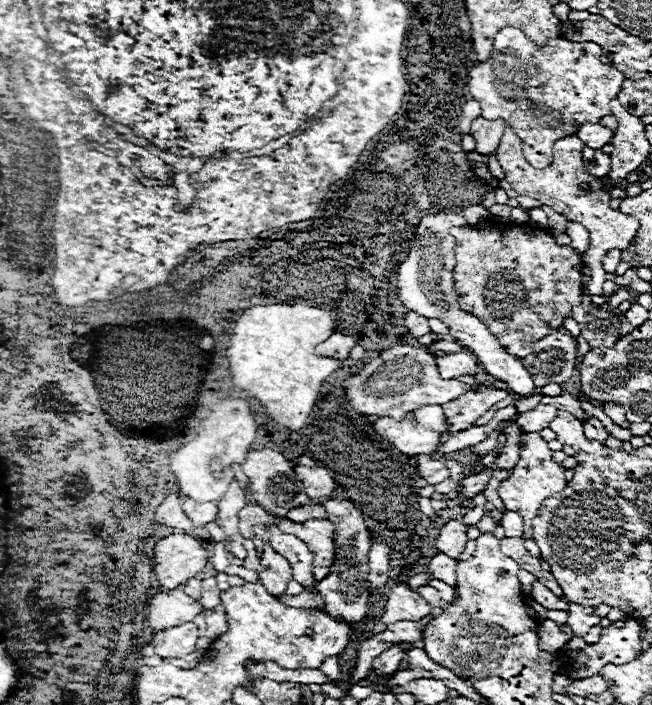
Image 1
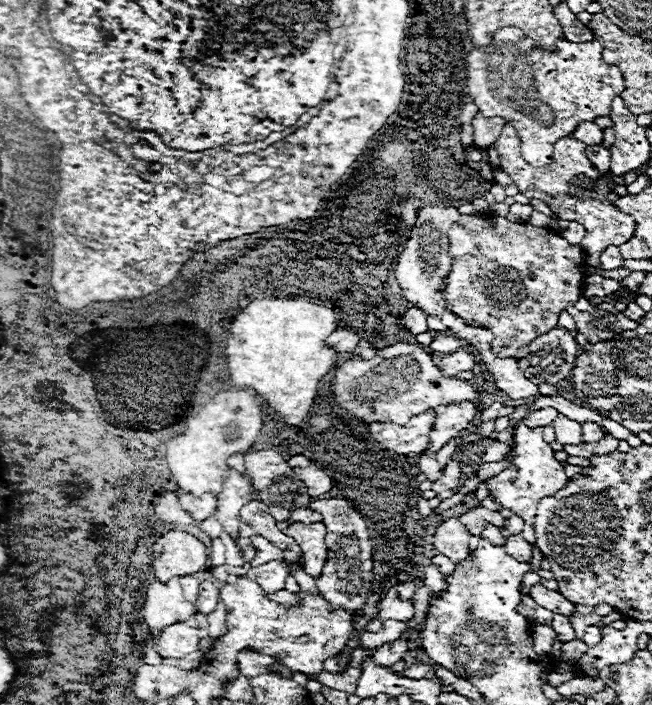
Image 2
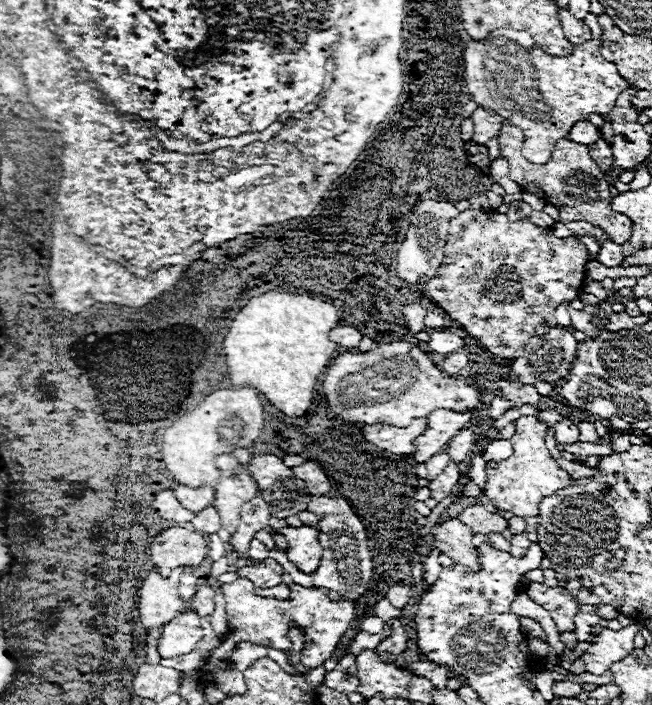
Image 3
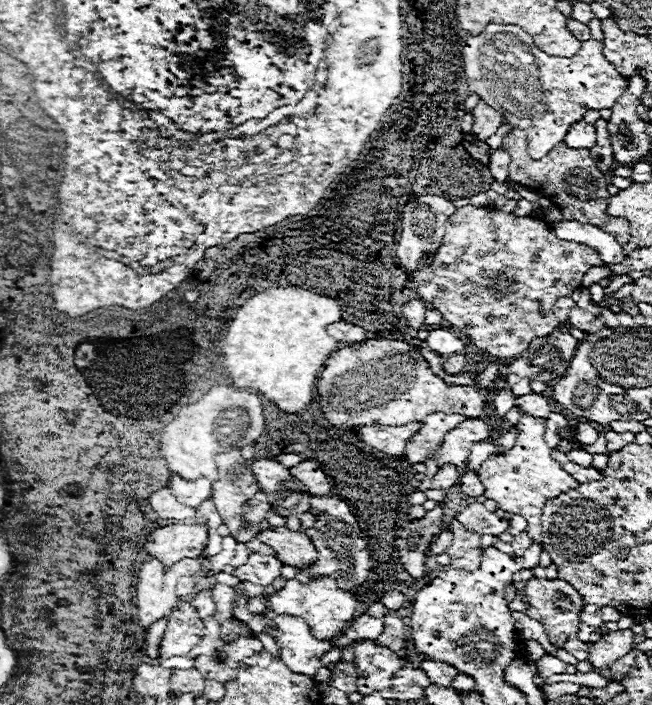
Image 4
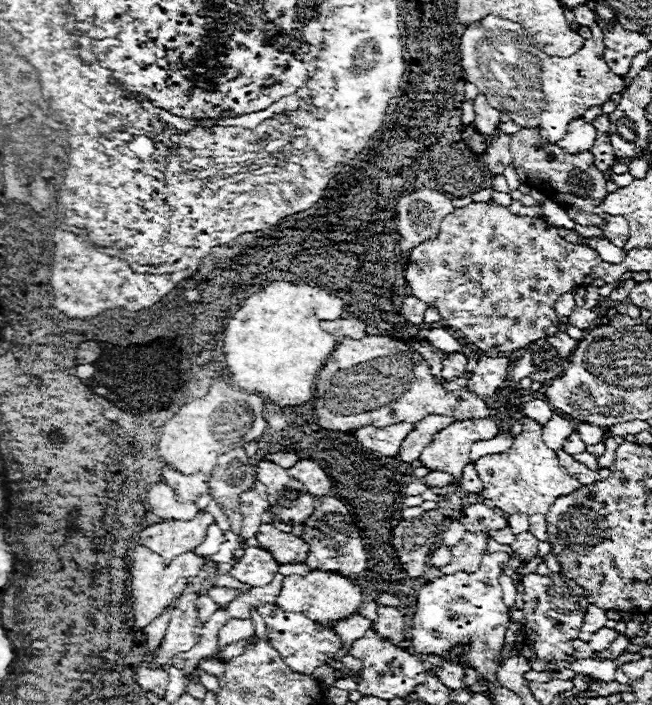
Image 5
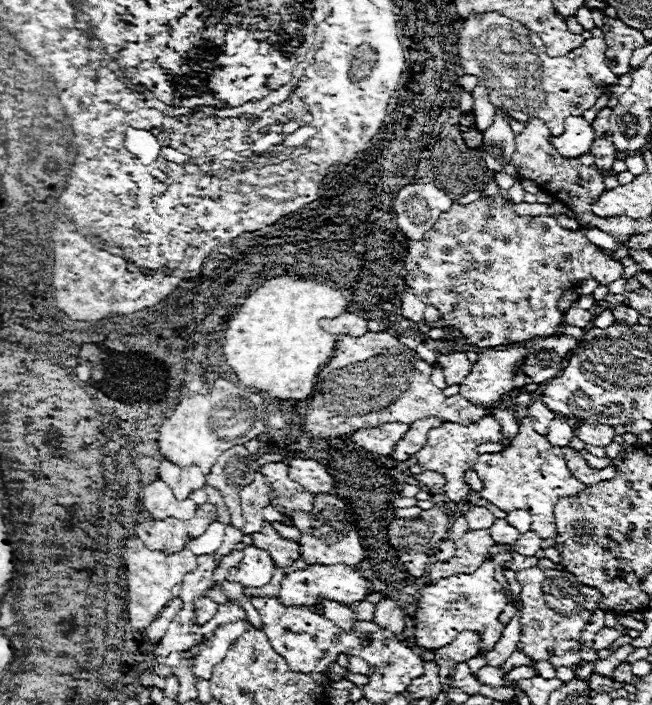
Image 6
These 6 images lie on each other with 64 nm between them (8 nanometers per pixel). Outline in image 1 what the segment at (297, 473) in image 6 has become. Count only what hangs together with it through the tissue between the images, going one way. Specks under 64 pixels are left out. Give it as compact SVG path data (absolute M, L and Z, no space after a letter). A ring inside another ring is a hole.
M296 466L294 468L296 478L304 484L304 492L316 500L316 498L324 498L330 496L336 488L336 480L332 478L332 472L328 468L322 466Z

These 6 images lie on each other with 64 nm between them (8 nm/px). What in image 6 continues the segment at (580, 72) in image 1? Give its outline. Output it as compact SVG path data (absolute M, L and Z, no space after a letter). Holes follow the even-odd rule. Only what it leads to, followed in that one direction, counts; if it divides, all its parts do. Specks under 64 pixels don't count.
M496 12L478 14L474 18L468 18L462 22L462 30L458 34L458 48L460 48L460 64L466 70L466 74L482 78L478 80L490 96L490 102L510 114L518 122L528 122L532 118L540 118L552 136L560 136L564 132L564 120L568 116L582 116L584 110L592 108L598 100L598 96L606 94L606 86L618 84L618 76L612 74L612 70L606 64L606 42L602 38L590 38L580 48L572 50L566 56L550 58L546 52L532 44L530 32L514 20L508 20L506 16L500 16Z

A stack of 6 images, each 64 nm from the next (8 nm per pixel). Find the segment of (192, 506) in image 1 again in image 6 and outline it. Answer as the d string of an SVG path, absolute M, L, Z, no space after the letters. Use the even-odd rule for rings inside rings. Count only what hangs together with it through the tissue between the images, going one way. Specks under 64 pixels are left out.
M162 460L160 468L158 468L158 476L160 476L160 480L168 482L168 486L172 488L176 498L188 498L190 492L200 490L206 484L206 476L200 472L200 468L192 466L188 470L182 470L168 460Z

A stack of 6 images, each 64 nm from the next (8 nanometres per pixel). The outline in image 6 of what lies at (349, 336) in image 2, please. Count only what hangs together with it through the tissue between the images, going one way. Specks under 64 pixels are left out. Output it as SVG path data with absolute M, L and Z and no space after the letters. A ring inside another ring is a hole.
M344 312L332 320L320 320L320 326L324 330L328 330L330 334L350 334L350 336L364 336L368 332L366 328L366 320L352 314L352 312Z

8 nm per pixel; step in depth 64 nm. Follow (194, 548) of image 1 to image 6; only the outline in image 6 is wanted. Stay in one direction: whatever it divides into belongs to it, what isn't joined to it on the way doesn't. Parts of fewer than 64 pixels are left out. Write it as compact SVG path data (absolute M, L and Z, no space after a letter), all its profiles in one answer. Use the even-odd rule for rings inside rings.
M212 504L198 506L196 516L188 522L178 522L174 518L166 518L162 522L142 522L136 528L136 536L150 550L160 550L164 554L174 554L186 546L188 538L198 538L204 534L206 526L216 520L216 510Z

